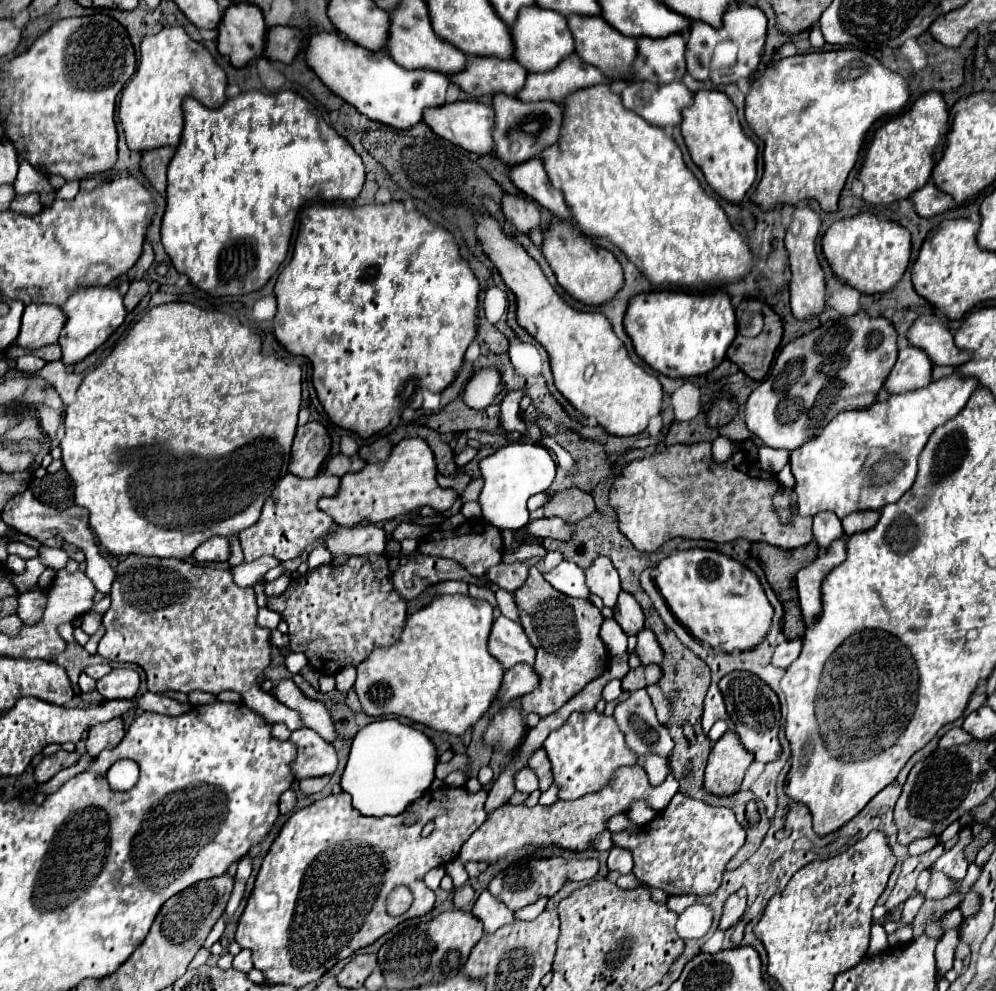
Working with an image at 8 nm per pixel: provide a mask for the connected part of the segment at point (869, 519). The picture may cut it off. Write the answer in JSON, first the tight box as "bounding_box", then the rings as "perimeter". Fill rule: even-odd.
{"bounding_box":[841,510,881,536],"perimeter":[[[861,510],[857,514],[849,514],[849,516],[845,516],[841,520],[843,522],[843,530],[845,530],[847,536],[863,532],[863,530],[869,530],[869,528],[873,528],[877,524],[879,516],[881,516],[879,510],[865,510],[865,512]]]}

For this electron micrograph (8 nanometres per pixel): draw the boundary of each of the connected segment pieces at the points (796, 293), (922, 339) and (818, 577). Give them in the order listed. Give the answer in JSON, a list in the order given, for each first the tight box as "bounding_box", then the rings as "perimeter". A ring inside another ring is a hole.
[{"bounding_box":[785,206,825,320],"perimeter":[[[799,206],[793,210],[793,218],[801,222],[801,230],[793,234],[791,230],[785,236],[785,246],[789,254],[789,268],[791,268],[791,282],[789,282],[789,294],[791,294],[791,310],[793,316],[803,320],[815,314],[821,314],[825,310],[825,276],[819,266],[819,260],[815,256],[815,242],[821,228],[821,218],[807,206]]]},{"bounding_box":[907,314,969,368],"perimeter":[[[925,314],[917,318],[907,334],[907,340],[909,344],[925,350],[933,364],[957,368],[961,366],[961,362],[969,362],[969,352],[953,344],[953,334],[943,322],[939,322],[935,314]]]},{"bounding_box":[797,536,847,624],"perimeter":[[[841,536],[813,564],[799,570],[797,574],[799,604],[807,624],[813,624],[815,616],[821,612],[821,582],[835,566],[839,566],[845,560],[845,556],[847,556],[847,540]]]}]

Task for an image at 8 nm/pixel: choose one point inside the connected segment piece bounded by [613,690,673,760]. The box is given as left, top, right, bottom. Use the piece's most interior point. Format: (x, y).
(636, 717)

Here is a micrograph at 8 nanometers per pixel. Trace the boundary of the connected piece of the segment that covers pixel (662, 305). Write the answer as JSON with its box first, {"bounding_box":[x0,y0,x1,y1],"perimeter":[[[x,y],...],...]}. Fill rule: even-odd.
{"bounding_box":[625,290,735,378],"perimeter":[[[651,290],[649,294],[637,294],[633,302],[629,302],[629,310],[625,312],[625,332],[629,334],[635,352],[657,372],[671,378],[687,378],[701,376],[719,366],[725,358],[727,348],[735,338],[735,310],[731,306],[731,298],[725,290],[707,292],[707,294],[691,294],[691,292],[675,292],[675,290]]]}

